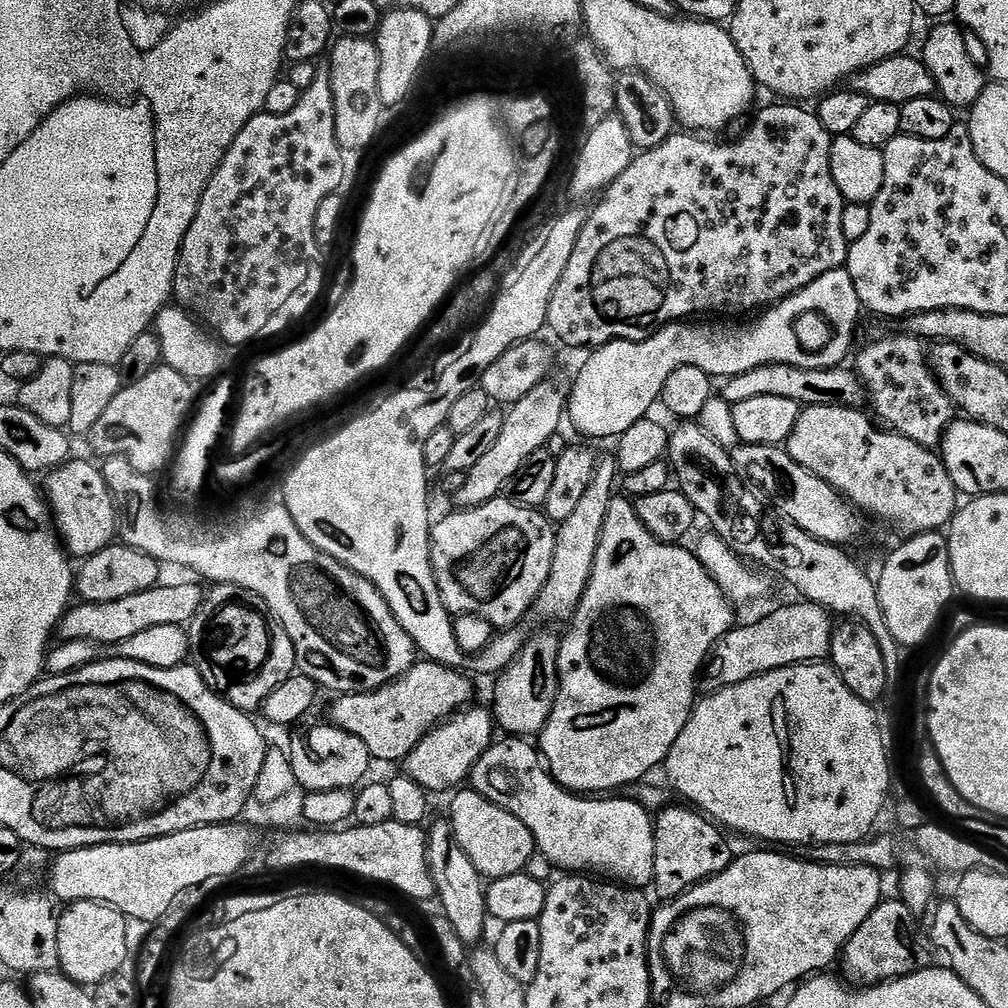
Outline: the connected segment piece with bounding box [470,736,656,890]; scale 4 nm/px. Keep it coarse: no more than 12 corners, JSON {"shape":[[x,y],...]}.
{"shape":[[527,739],[493,743],[473,791],[510,811],[555,869],[652,884],[637,799],[561,787]]}

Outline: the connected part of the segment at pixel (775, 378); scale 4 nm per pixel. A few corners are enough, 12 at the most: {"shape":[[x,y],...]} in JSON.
{"shape":[[767,364],[723,381],[722,399],[790,398],[860,408],[864,385],[847,367]]}

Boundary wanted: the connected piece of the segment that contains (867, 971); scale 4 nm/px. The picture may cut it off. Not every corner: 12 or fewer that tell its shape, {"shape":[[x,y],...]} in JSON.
{"shape":[[881,902],[846,942],[843,979],[872,988],[919,972],[914,915]]}

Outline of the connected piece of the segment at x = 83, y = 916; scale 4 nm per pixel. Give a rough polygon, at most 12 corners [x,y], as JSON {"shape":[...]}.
{"shape":[[97,900],[59,913],[59,971],[81,986],[125,967],[129,917]]}

